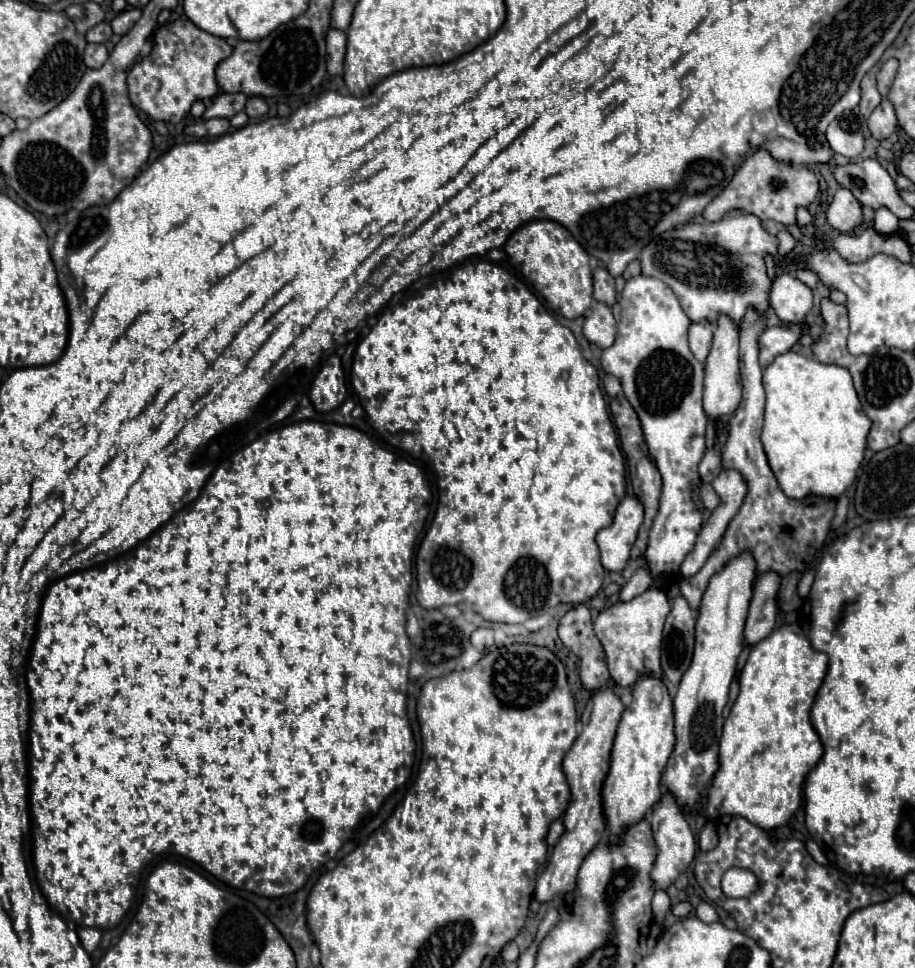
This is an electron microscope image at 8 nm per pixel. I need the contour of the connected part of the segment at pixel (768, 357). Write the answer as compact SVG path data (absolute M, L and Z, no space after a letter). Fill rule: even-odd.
M774 326L762 330L762 334L758 336L760 366L766 368L778 354L788 352L798 342L802 330L804 326Z

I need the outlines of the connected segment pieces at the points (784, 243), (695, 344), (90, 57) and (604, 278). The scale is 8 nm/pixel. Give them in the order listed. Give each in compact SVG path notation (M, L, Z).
M780 230L780 232L778 232L778 240L780 240L778 250L780 250L780 254L782 254L782 256L786 256L786 254L790 254L790 252L794 250L796 240L794 240L786 230Z
M698 322L690 326L688 332L688 340L690 340L690 350L694 352L694 356L704 364L706 356L710 354L712 348L712 336L714 336L714 328L710 322Z
M88 44L84 62L88 68L100 68L108 58L108 50L104 44Z
M596 268L594 270L594 300L604 302L606 306L616 304L616 288L614 288L614 278L608 274L606 268Z

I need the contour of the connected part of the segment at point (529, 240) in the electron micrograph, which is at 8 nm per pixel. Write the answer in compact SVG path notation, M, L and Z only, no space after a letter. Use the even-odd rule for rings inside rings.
M534 220L512 232L504 244L504 252L514 268L534 286L534 290L548 302L554 312L564 318L582 316L592 304L592 270L588 254L572 238L572 234L558 222Z

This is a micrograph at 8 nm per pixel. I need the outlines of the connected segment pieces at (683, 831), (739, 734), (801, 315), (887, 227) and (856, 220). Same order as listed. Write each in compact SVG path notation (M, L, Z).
M668 792L662 796L660 806L654 810L654 814L650 818L650 824L652 824L652 832L654 832L654 842L656 842L656 848L658 848L654 866L650 870L650 878L654 882L654 890L668 890L668 886L674 884L674 880L694 860L694 854L696 854L694 836L692 836L692 832L688 828L688 822L684 820L684 814L682 814L680 806L676 804L674 796L668 794Z
M786 624L772 630L770 636L752 648L740 672L740 694L724 722L724 732L720 738L720 768L708 788L706 812L710 818L724 814L744 816L764 830L778 828L792 818L800 806L804 778L822 756L822 742L810 724L810 708L818 686L826 676L826 668L826 654L812 648L798 624Z
M782 272L774 278L770 306L784 324L802 324L812 310L812 290L792 274Z
M878 208L876 216L874 216L874 228L880 234L892 234L898 230L898 218L888 210L888 208Z
M840 188L826 210L826 220L838 232L852 232L862 224L860 202L854 198L854 194L850 194L850 190Z

